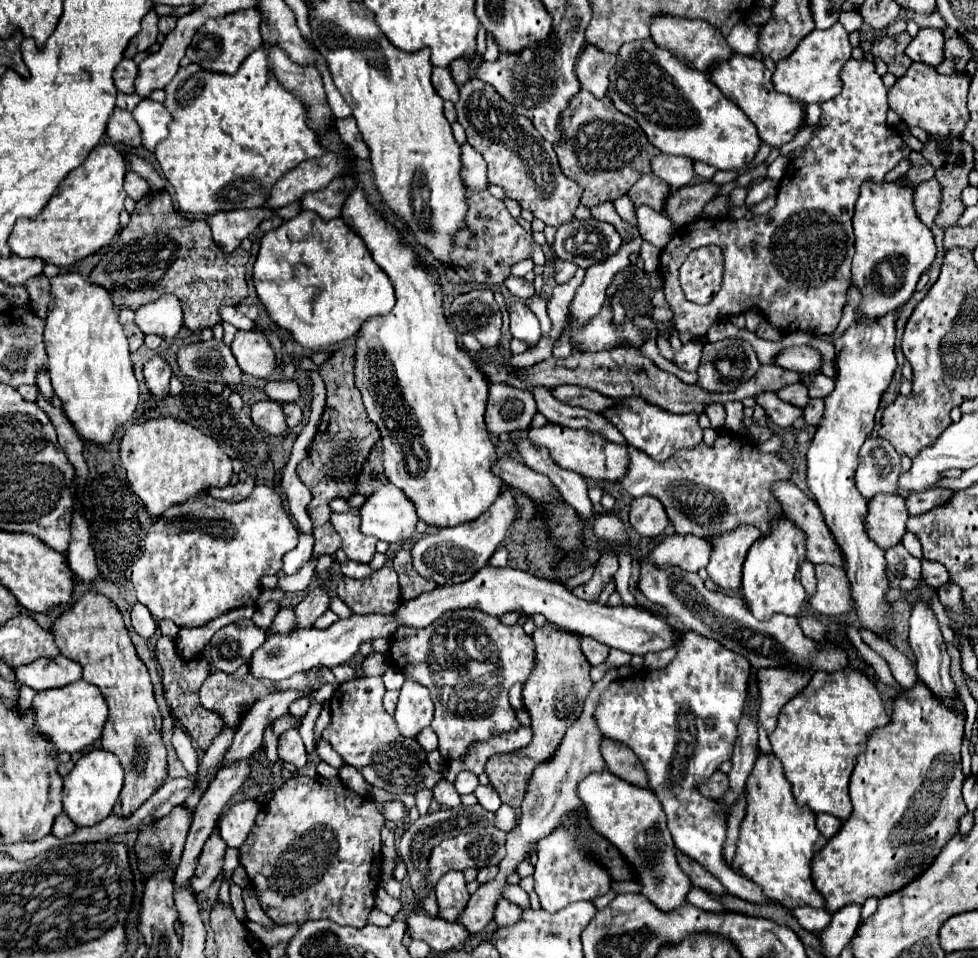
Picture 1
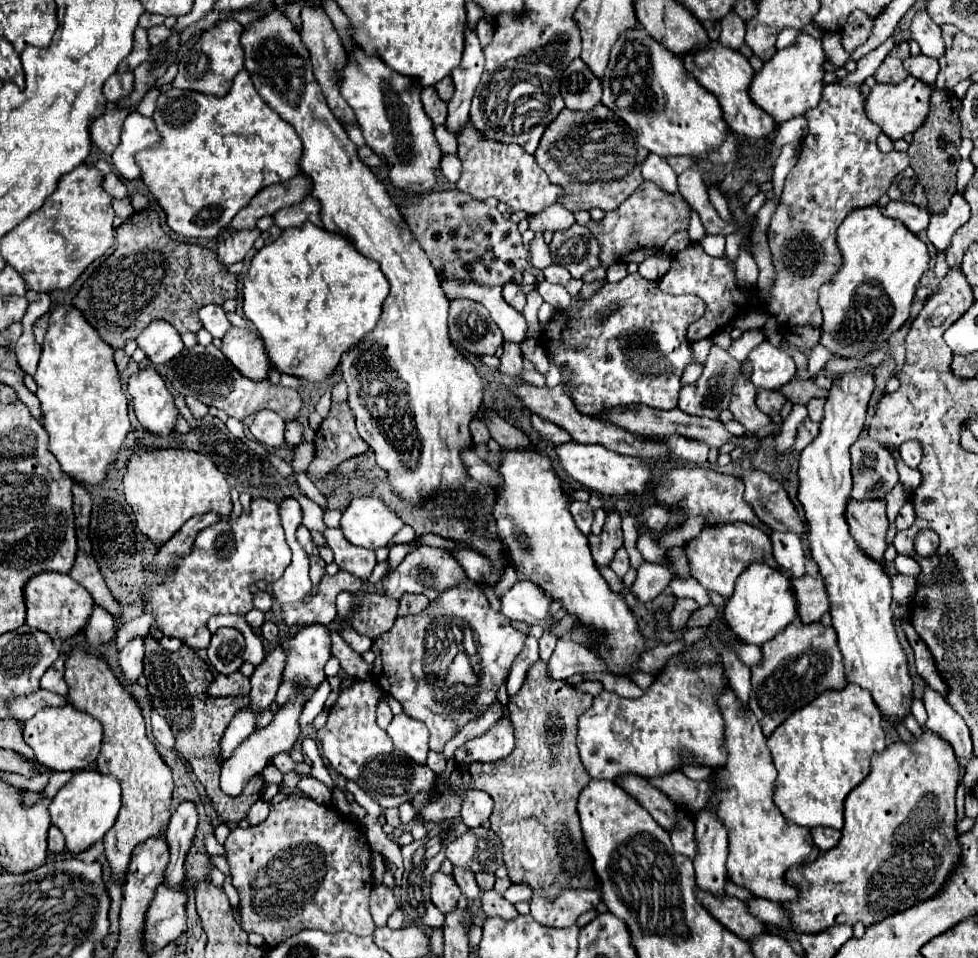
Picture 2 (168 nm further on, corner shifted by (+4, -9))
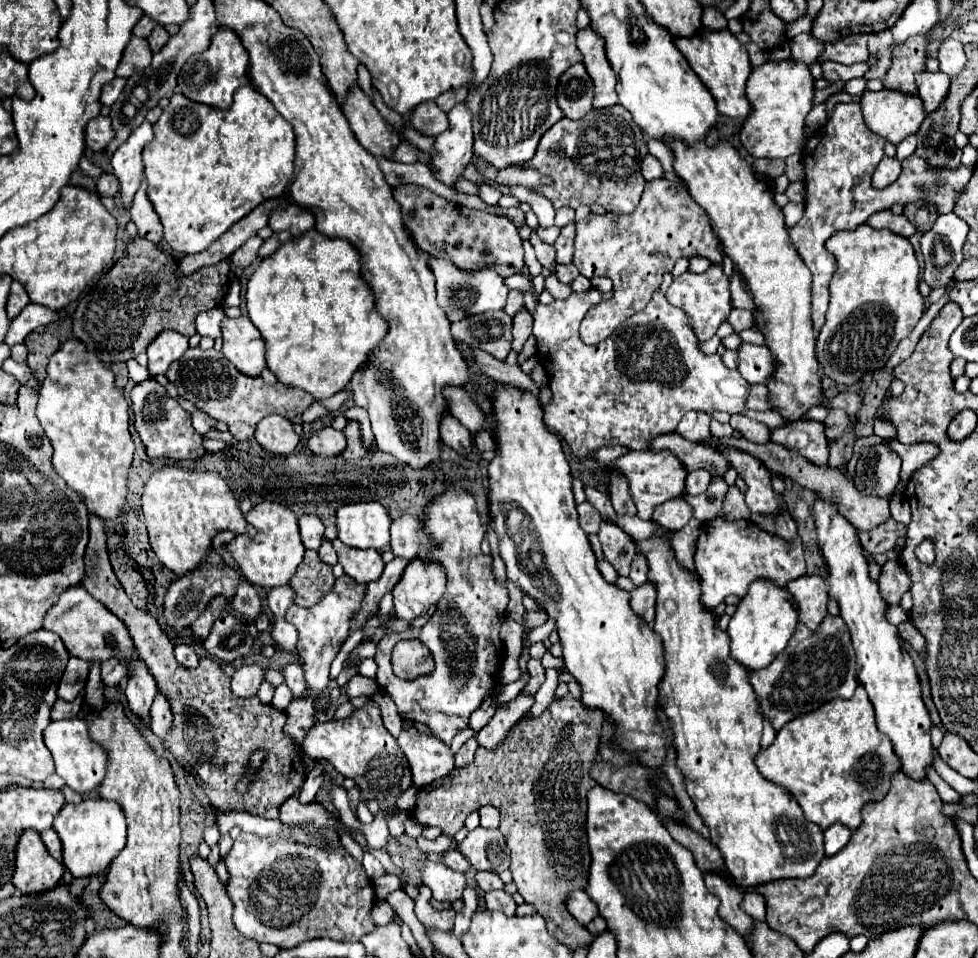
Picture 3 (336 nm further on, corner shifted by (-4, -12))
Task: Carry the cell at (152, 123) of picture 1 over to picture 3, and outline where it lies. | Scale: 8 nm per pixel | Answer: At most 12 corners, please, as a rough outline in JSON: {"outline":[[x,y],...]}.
{"outline":[[140,124],[112,156],[120,202],[130,210],[142,182],[142,148],[154,138]]}

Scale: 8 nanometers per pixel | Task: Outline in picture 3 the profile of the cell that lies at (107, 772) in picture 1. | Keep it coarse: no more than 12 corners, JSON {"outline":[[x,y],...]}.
{"outline":[[116,802],[66,804],[54,820],[74,878],[106,872],[126,844]]}

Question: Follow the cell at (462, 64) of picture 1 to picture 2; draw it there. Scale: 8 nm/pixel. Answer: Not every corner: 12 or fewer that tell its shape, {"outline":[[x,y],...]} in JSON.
{"outline":[[450,75],[436,85],[440,99],[448,103],[454,93]]}

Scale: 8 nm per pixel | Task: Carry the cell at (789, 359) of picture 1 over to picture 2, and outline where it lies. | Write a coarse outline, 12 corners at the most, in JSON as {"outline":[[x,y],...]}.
{"outline":[[760,343],[750,355],[756,389],[788,383],[796,365],[790,355]]}

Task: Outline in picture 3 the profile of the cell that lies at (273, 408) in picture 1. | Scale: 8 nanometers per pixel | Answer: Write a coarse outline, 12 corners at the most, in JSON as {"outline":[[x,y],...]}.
{"outline":[[272,414],[256,426],[256,442],[290,454],[300,436],[288,418]]}

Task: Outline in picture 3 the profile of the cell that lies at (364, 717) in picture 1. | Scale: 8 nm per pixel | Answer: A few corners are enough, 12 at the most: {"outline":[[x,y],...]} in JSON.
{"outline":[[374,700],[314,724],[312,760],[352,778],[366,800],[412,786],[408,760]]}

